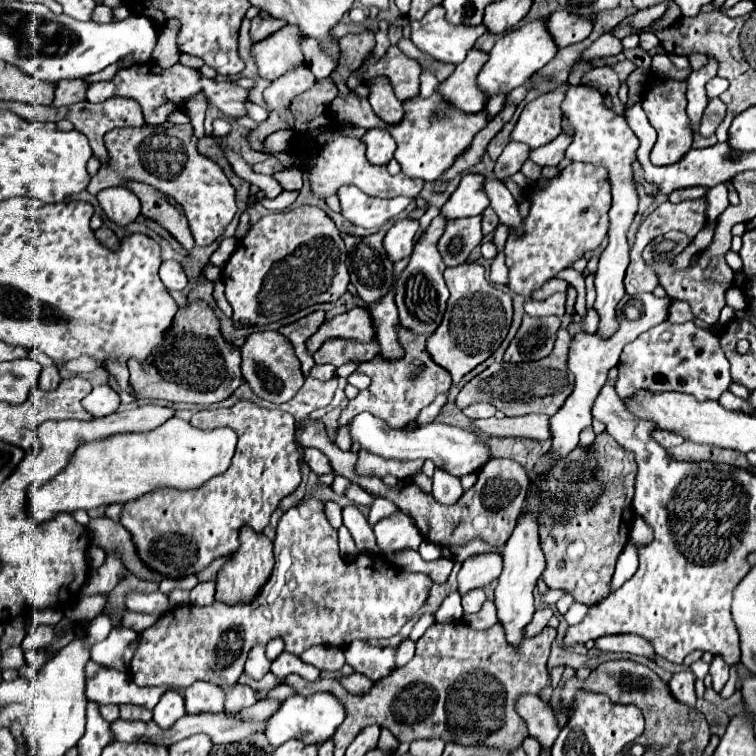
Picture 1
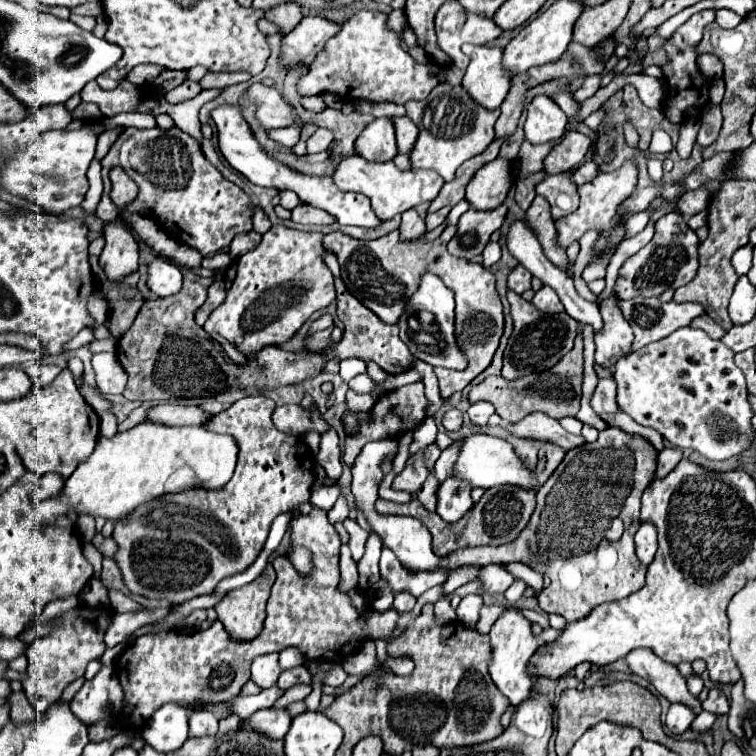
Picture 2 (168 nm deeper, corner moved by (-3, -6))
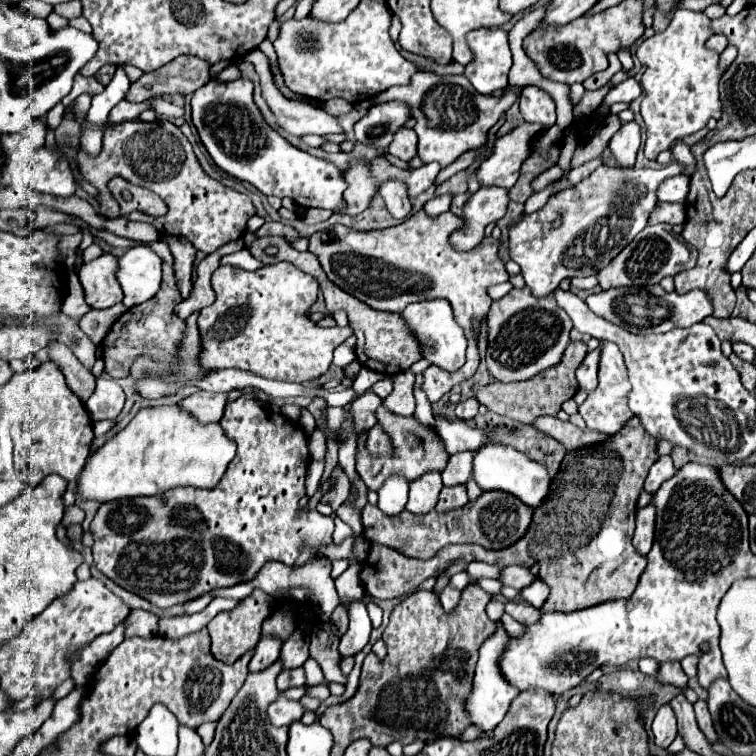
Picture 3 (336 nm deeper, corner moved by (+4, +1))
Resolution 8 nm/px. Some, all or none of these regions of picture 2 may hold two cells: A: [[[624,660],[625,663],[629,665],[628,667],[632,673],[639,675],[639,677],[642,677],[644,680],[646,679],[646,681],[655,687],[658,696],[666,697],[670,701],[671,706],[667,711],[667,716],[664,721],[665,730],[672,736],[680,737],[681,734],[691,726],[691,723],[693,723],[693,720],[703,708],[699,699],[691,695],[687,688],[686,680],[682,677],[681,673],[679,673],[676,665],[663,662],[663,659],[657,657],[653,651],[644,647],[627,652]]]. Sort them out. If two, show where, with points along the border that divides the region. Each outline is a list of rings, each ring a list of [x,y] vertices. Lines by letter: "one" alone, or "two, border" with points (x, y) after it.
A: two, border (671, 703), (675, 701), (683, 702), (696, 714)

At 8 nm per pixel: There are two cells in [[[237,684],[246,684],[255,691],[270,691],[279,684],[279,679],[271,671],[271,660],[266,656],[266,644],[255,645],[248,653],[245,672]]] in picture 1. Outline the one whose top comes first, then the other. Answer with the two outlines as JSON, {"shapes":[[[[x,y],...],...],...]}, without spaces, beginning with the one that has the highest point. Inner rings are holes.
{"shapes":[[[[266,644],[255,645],[248,653],[245,662],[245,673],[252,679],[262,679],[271,671],[271,660],[266,656]]],[[[269,671],[262,679],[252,679],[245,672],[238,678],[237,684],[246,684],[255,691],[270,691],[279,684],[279,679]]]]}

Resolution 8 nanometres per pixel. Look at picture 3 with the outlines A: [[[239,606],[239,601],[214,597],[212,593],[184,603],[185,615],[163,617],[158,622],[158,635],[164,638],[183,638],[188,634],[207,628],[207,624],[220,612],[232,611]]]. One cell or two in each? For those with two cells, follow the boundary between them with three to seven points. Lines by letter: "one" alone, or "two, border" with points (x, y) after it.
A: two, border (215, 597), (200, 611), (191, 614), (185, 613)

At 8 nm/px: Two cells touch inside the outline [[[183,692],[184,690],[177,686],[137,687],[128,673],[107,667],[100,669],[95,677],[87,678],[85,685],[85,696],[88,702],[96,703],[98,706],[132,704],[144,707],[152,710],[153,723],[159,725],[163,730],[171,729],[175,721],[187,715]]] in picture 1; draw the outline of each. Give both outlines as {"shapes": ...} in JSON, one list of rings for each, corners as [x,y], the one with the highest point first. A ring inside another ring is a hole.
{"shapes":[[[[103,667],[95,677],[87,678],[85,696],[98,706],[132,704],[153,710],[168,691],[183,694],[177,686],[137,687],[128,673]]],[[[168,691],[164,694],[156,707],[152,710],[153,723],[159,725],[160,729],[171,729],[175,721],[187,715],[183,694],[177,691]]]]}

